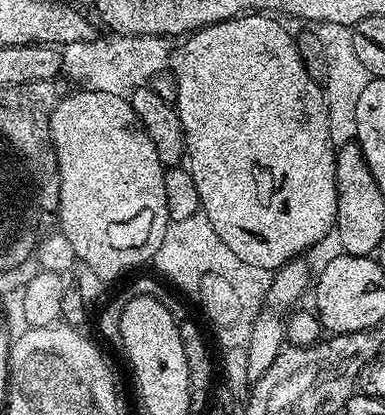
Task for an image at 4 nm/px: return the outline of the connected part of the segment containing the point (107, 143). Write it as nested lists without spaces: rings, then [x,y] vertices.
[[[83,88],[76,91],[77,94],[65,93],[61,97],[49,122],[49,135],[59,146],[64,180],[60,190],[58,230],[70,240],[70,248],[74,248],[81,263],[85,262],[100,278],[116,278],[135,266],[149,263],[152,250],[160,243],[166,224],[166,168],[158,160],[158,152],[154,152],[154,144],[127,97]]]

